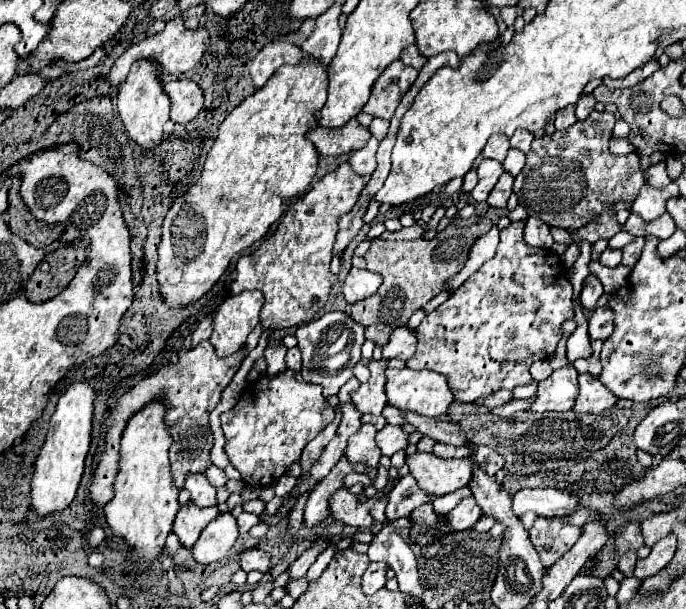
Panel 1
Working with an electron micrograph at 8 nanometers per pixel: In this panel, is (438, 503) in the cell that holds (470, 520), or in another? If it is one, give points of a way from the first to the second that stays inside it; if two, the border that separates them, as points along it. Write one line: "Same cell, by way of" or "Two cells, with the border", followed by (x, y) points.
Two cells, with the border (446, 516), (446, 513), (450, 513), (464, 497), (472, 497)

